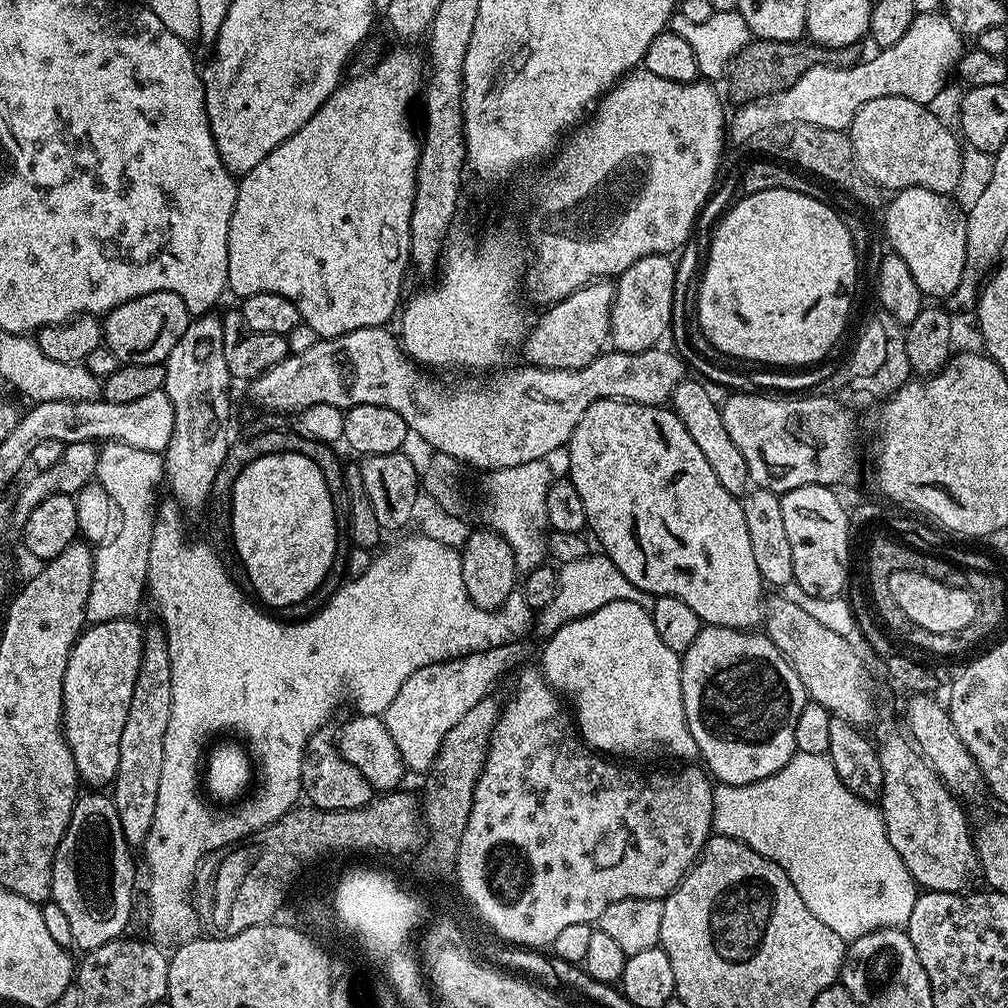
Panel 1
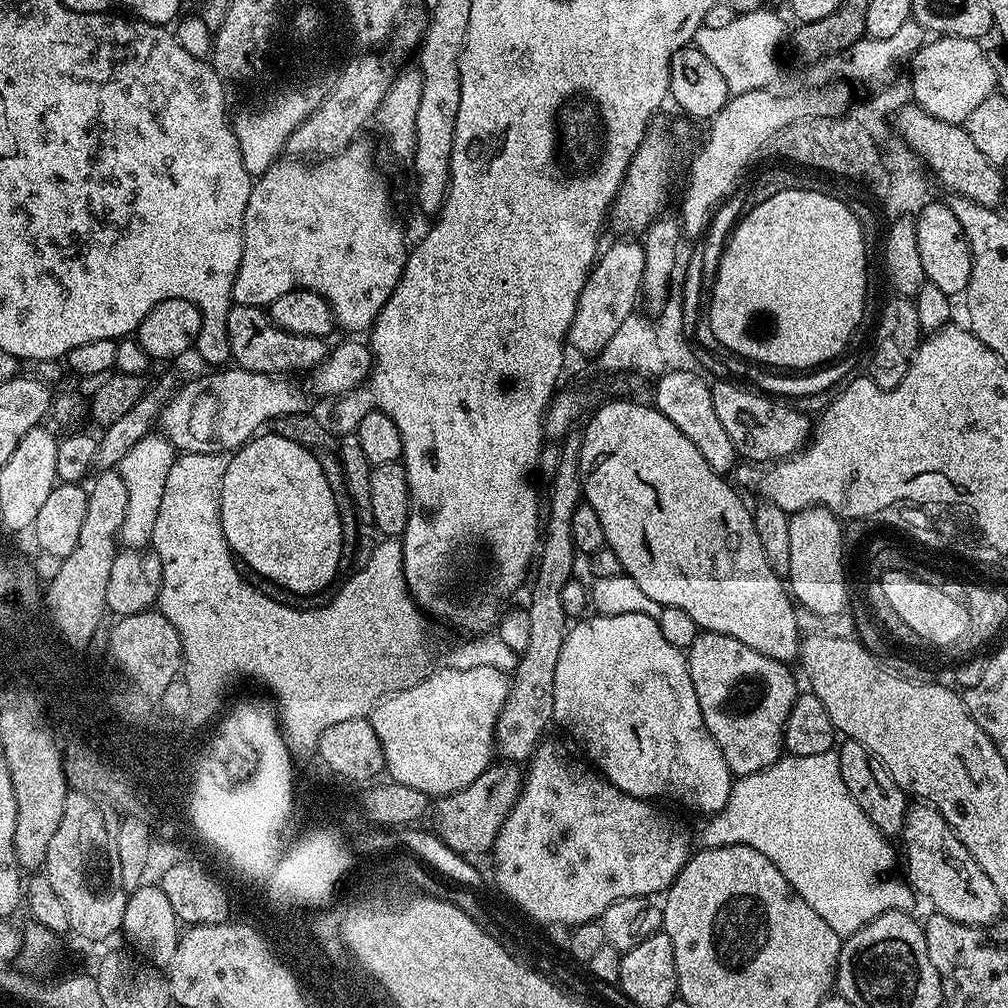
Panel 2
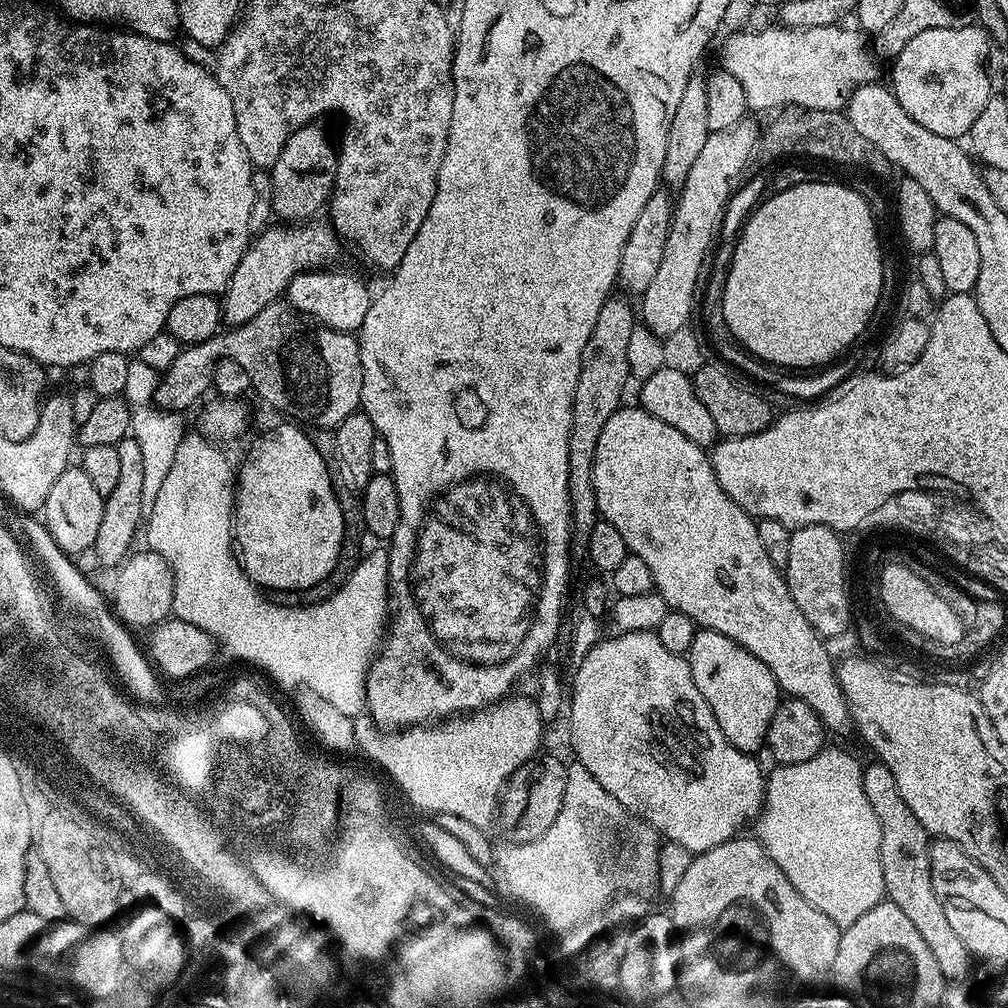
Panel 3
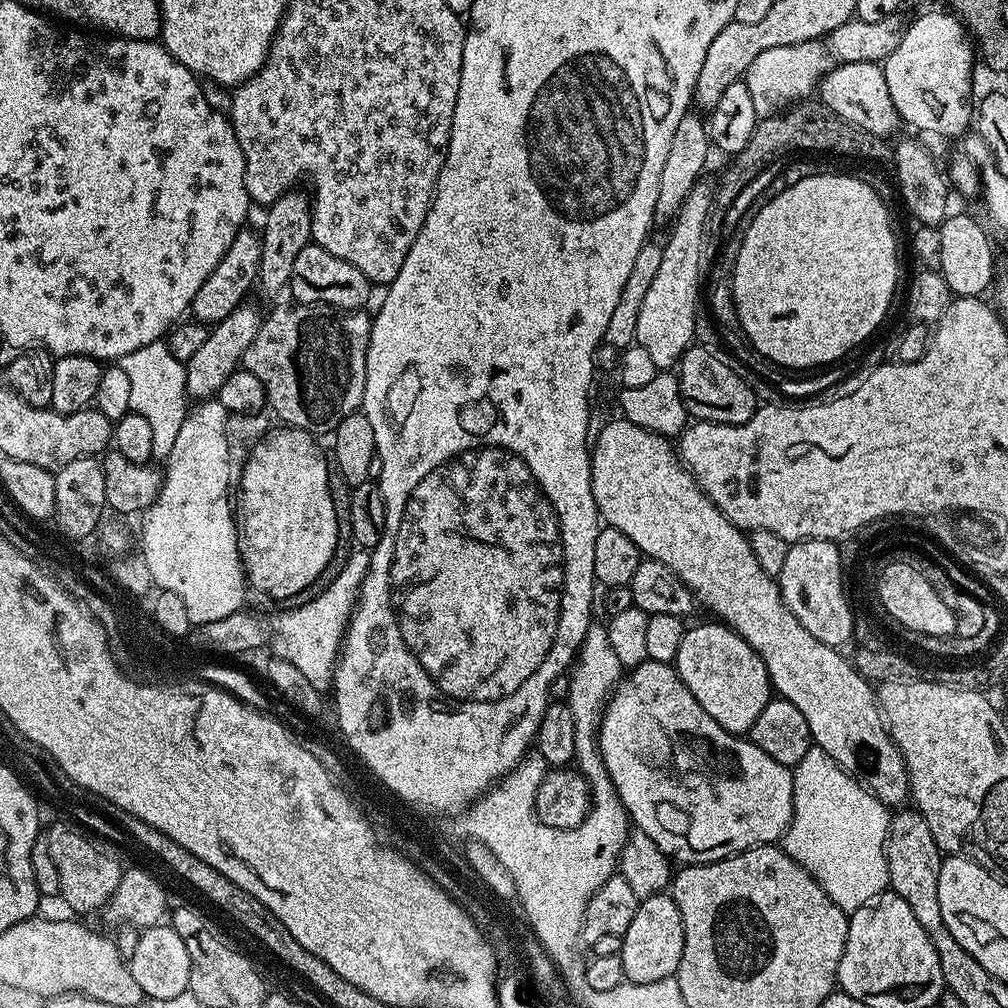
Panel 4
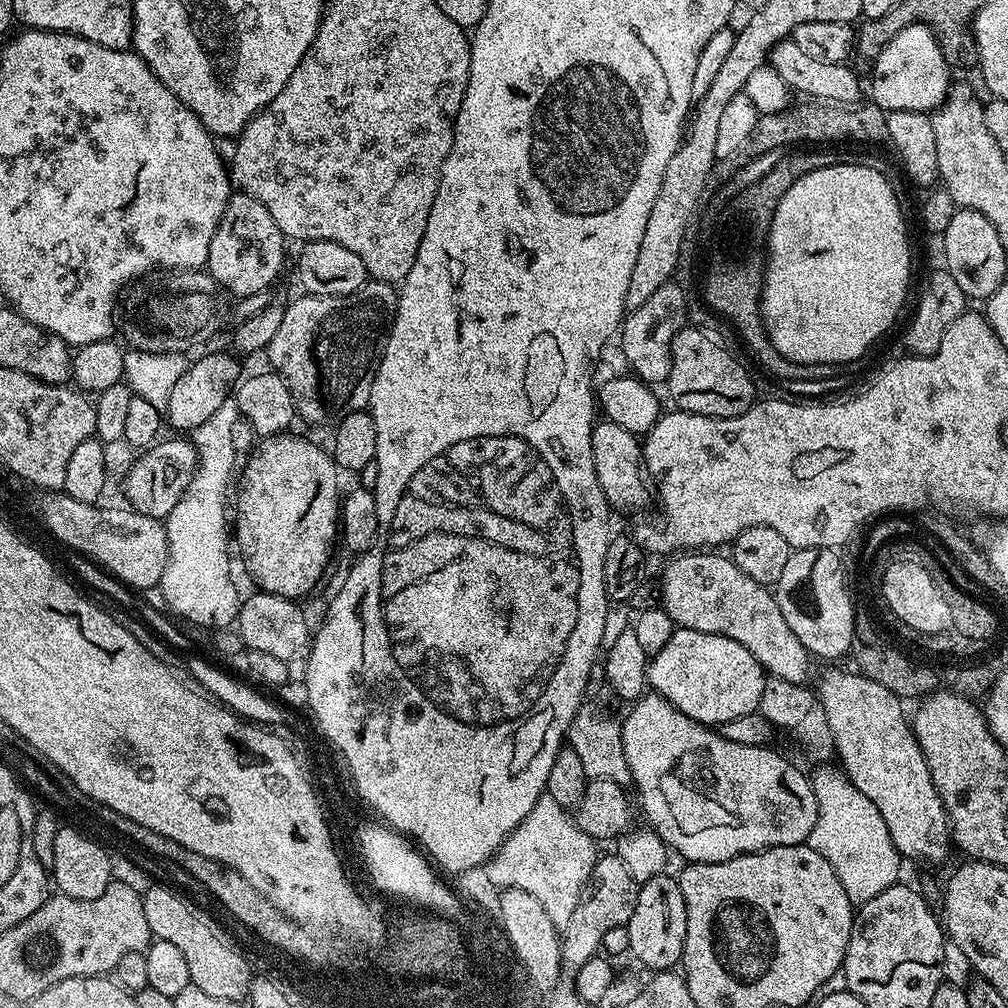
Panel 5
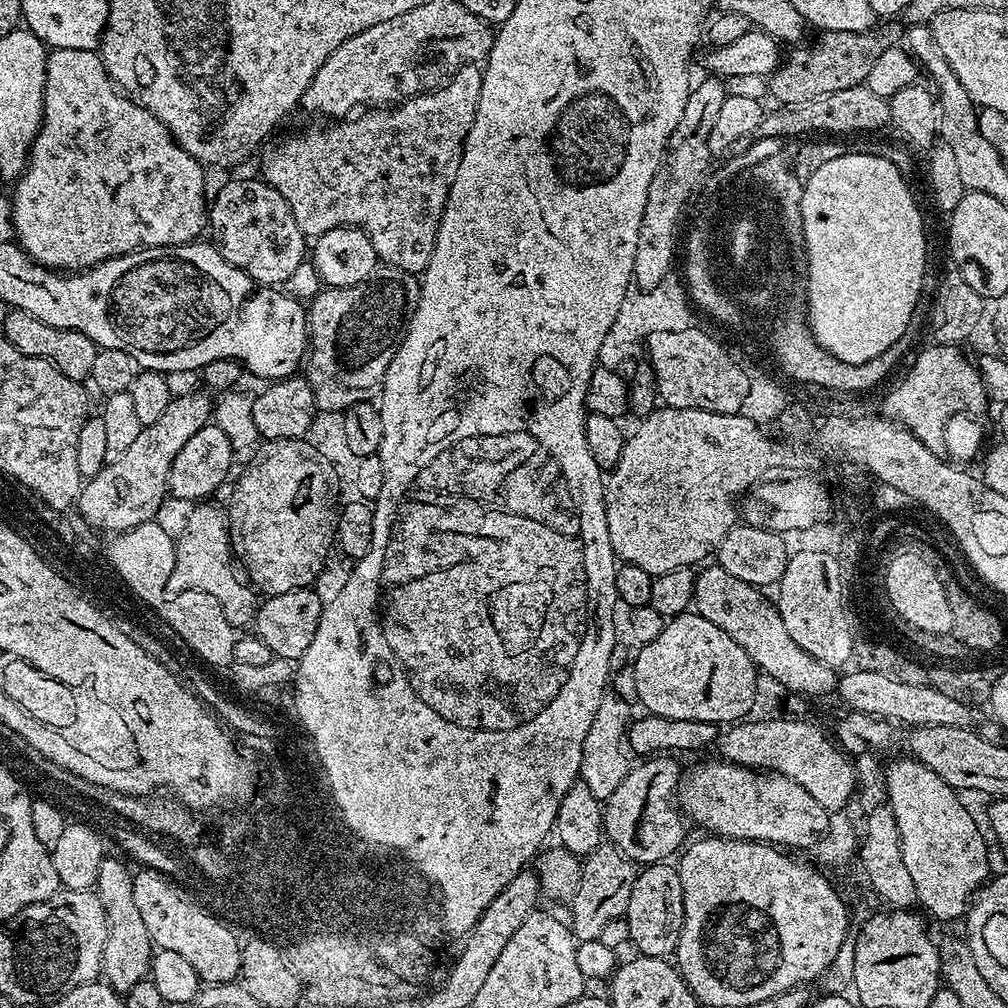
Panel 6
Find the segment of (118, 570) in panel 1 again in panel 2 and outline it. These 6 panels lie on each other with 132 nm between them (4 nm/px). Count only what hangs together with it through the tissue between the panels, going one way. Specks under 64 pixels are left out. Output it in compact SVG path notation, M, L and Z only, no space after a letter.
M149 434L141 438L118 465L122 482L126 482L126 518L118 537L125 549L147 549L152 543L154 522L158 522L158 509L162 506L162 493L166 491L166 474L177 458L176 447L163 434Z

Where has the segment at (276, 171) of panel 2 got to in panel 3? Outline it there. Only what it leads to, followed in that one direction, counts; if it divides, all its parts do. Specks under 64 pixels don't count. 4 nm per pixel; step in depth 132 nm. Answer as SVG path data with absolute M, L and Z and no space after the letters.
M276 222L260 237L249 243L242 254L242 262L238 262L238 270L228 283L228 289L222 294L222 320L228 328L237 328L258 310L270 306L287 293L288 284L300 272L310 272L313 268L322 268L333 263L332 260L340 252L341 237L335 228L327 223L317 222Z

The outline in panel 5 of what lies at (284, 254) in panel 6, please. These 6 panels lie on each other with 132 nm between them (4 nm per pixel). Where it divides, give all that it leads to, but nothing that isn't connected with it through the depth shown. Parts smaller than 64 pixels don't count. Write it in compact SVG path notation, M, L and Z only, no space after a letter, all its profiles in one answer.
M239 190L233 191L210 242L206 271L232 298L268 292L276 275L284 268L284 244L285 234L278 230L278 222L270 218L270 210L266 210L258 198Z

